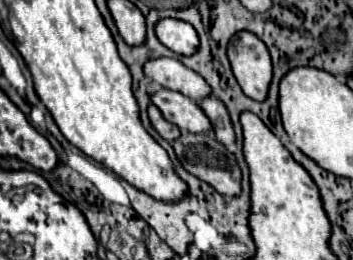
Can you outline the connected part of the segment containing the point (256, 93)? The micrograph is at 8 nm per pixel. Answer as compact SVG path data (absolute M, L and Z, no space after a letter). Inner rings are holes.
M239 31L235 39L229 41L227 57L243 93L251 99L263 101L273 75L265 43L261 43L261 39L251 31Z

